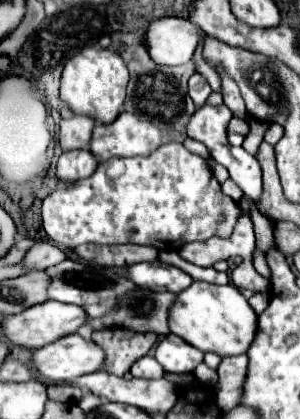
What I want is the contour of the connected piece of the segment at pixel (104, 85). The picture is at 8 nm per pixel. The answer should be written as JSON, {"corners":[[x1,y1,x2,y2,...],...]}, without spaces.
{"corners":[[87,46,67,60,61,76,61,100,75,114,89,114,95,122,109,124,123,112,125,88,129,82,129,70,119,54,107,48]]}

